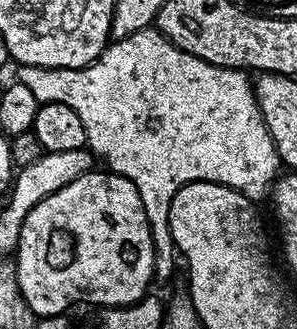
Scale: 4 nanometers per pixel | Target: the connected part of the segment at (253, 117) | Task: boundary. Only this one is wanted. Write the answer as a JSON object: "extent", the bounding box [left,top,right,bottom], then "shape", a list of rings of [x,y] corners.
{"extent":[17,26,277,284],"shape":[[[154,26],[108,42],[99,58],[88,67],[49,69],[22,65],[18,70],[17,82],[30,89],[39,103],[69,105],[81,117],[81,125],[85,125],[87,147],[100,160],[107,159],[106,166],[115,174],[137,185],[153,237],[156,284],[167,282],[173,275],[175,259],[177,263],[168,223],[169,205],[186,183],[220,183],[240,191],[249,200],[258,201],[268,194],[277,178],[273,137],[269,137],[261,117],[252,80],[242,70],[218,67],[177,49]]]}

